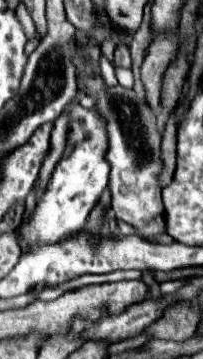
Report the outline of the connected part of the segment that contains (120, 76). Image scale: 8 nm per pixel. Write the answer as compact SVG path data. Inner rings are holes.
M115 66L114 68L118 83L125 88L132 89L134 86L134 77L132 71L130 69L122 70L120 68L116 68Z

